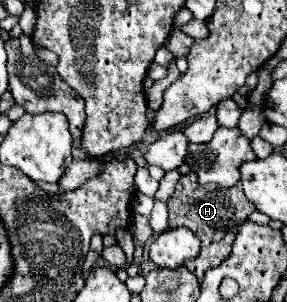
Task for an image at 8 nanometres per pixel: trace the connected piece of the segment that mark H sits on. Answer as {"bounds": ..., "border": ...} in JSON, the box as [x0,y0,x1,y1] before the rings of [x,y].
{"bounds":[166,171,256,279],"border":[[[194,171],[184,175],[176,183],[176,191],[172,193],[172,197],[168,199],[166,205],[168,205],[168,213],[170,213],[170,225],[184,225],[194,235],[198,235],[198,239],[202,243],[198,257],[188,259],[188,263],[184,263],[198,279],[204,277],[204,271],[208,271],[210,267],[218,267],[230,255],[230,247],[234,243],[238,227],[256,209],[254,203],[244,195],[240,183],[236,183],[234,187],[228,187],[228,189],[222,189],[212,183],[200,185],[198,175]]]}

